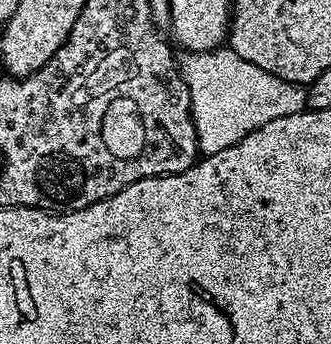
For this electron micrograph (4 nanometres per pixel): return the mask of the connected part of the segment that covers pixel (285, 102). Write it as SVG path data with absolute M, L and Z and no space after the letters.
M230 48L187 52L182 56L181 69L189 88L200 155L221 152L245 140L249 132L257 132L257 128L265 128L265 124L281 120L281 116L301 114L306 107L307 91L300 83L281 80L281 76L241 60Z

